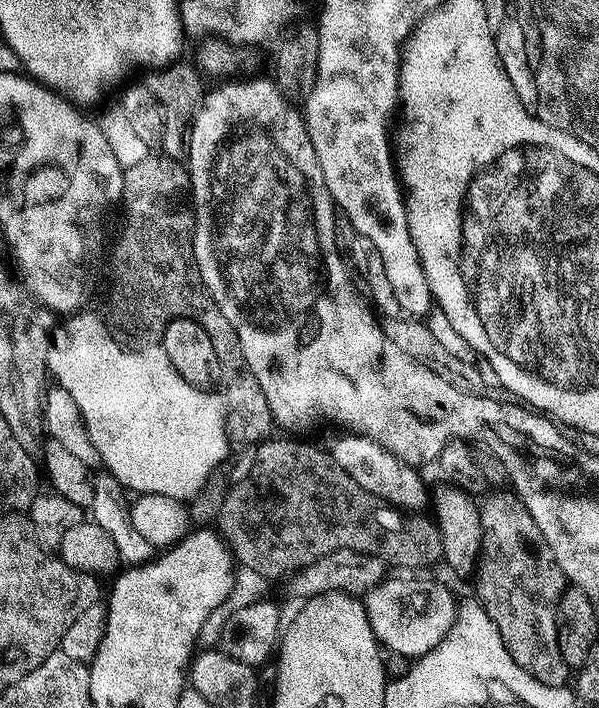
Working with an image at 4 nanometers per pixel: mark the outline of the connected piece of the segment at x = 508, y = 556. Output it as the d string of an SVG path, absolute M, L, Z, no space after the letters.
M492 490L484 498L484 504L482 500L479 505L480 554L474 569L474 590L480 603L484 605L486 614L490 614L490 618L499 626L504 644L512 650L514 662L525 665L529 672L545 682L567 681L564 679L570 675L570 669L560 653L556 629L556 611L560 605L560 596L566 587L562 566L558 566L534 518L530 518L530 510L526 510L515 491Z

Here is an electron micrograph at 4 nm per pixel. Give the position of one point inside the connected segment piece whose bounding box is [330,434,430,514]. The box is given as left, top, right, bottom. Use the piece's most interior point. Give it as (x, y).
(375, 469)

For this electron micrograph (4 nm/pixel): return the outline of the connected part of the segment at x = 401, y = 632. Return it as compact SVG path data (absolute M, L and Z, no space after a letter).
M385 578L375 588L368 590L362 600L364 610L368 615L372 633L388 652L398 652L409 658L419 658L424 653L440 647L448 617L446 594L438 594L436 588L432 588L427 582L418 582L415 578L395 579Z

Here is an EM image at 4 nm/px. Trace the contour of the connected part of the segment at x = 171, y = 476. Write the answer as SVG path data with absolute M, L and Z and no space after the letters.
M86 310L75 313L67 319L67 326L58 329L52 340L50 348L45 351L45 367L56 378L55 383L59 387L70 392L70 396L75 400L79 407L81 417L85 423L88 435L95 449L99 454L99 459L108 466L113 476L124 486L134 490L133 493L158 493L165 494L167 497L174 497L176 500L187 501L203 491L203 488L213 477L212 472L223 462L230 441L226 433L225 407L212 396L209 391L194 388L186 382L173 363L170 362L169 355L162 350L151 350L145 352L131 352L122 348L117 341L110 336L108 327L99 313L86 312Z

